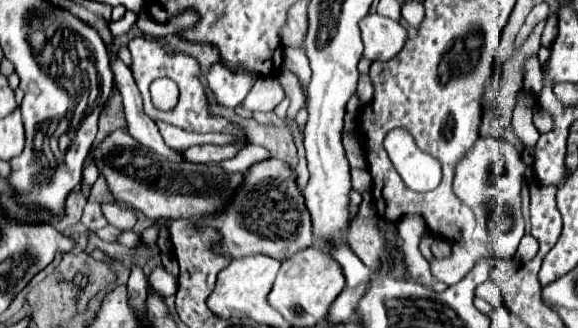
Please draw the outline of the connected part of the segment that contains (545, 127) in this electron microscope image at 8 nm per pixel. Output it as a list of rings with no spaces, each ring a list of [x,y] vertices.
[[[536,109],[536,111],[534,111],[534,125],[538,127],[538,131],[540,131],[540,133],[546,133],[546,131],[550,131],[550,129],[552,129],[552,119],[550,119],[550,115],[548,115],[548,113],[544,113],[544,111]]]

